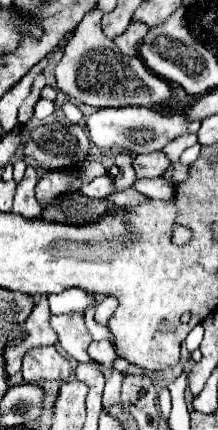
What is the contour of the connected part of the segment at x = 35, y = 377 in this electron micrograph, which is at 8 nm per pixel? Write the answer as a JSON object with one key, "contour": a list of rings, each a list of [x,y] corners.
{"contour":[[[54,346],[32,348],[24,354],[22,378],[24,382],[66,380],[72,374],[72,364]]]}

